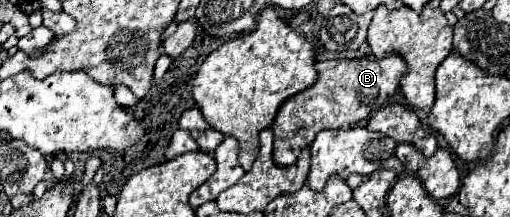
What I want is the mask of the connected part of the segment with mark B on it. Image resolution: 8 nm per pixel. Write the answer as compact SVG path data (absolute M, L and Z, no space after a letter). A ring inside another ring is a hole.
M372 54L352 60L324 60L314 64L318 80L282 102L274 124L274 162L278 166L290 166L298 158L300 150L310 146L320 130L328 128L350 128L360 120L372 118L380 108L386 106L388 96L392 96L400 84L400 76L406 72L406 62L400 54L386 54L384 58L374 58Z

